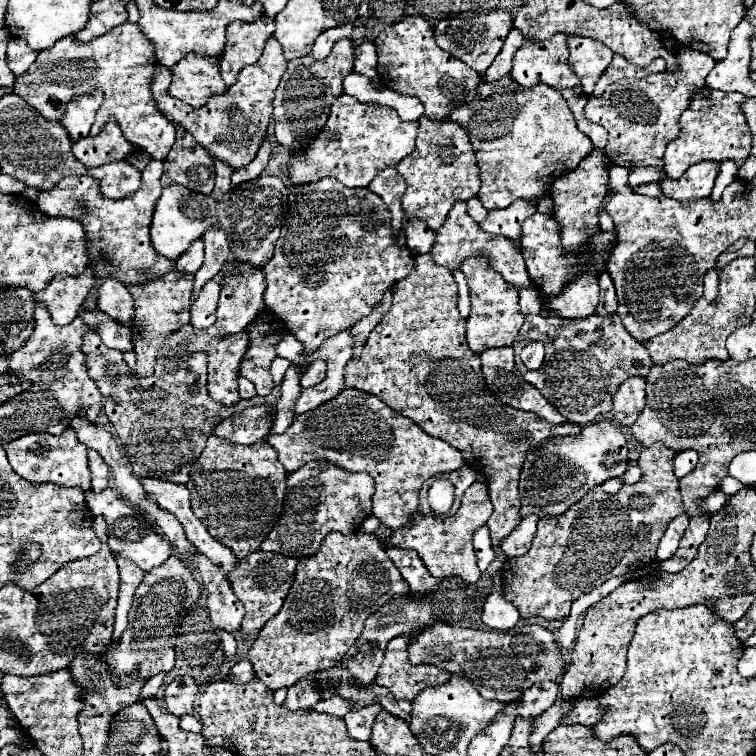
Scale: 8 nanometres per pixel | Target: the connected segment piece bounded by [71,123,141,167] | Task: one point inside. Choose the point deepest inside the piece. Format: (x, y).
(109, 145)

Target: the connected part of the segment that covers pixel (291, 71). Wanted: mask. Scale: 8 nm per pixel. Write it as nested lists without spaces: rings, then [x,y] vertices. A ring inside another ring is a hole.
[[[339,39],[327,59],[313,59],[311,55],[289,61],[289,67],[275,91],[273,99],[273,133],[287,149],[303,149],[327,121],[333,97],[343,93],[343,75],[353,69],[353,39]]]

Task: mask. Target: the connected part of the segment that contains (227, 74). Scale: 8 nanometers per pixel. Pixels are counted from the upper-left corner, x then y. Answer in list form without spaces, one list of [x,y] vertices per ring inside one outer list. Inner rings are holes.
[[[263,15],[257,21],[233,21],[227,25],[227,43],[221,55],[221,77],[225,85],[235,83],[239,69],[259,59],[265,41],[273,35],[273,19]]]

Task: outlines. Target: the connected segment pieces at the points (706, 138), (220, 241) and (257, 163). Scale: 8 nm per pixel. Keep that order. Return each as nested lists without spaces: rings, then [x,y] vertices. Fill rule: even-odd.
[[[703,87],[691,101],[689,109],[683,111],[679,123],[681,133],[675,141],[667,145],[665,151],[665,171],[671,179],[679,179],[687,167],[693,163],[699,163],[701,159],[735,159],[739,165],[747,159],[751,151],[751,131],[745,121],[745,113],[741,109],[741,103],[745,101],[745,95],[739,93],[723,93]]]
[[[211,227],[203,235],[203,241],[205,241],[205,261],[203,261],[201,269],[195,273],[195,285],[193,285],[191,301],[195,299],[195,295],[199,295],[201,287],[223,269],[223,263],[229,257],[229,243],[227,243],[227,235],[223,229]]]
[[[265,137],[261,147],[259,147],[259,151],[257,151],[257,155],[255,155],[255,159],[247,167],[233,171],[233,183],[239,185],[243,181],[251,181],[251,179],[259,177],[261,171],[267,167],[269,157],[271,157],[271,143],[269,143],[269,137]]]

